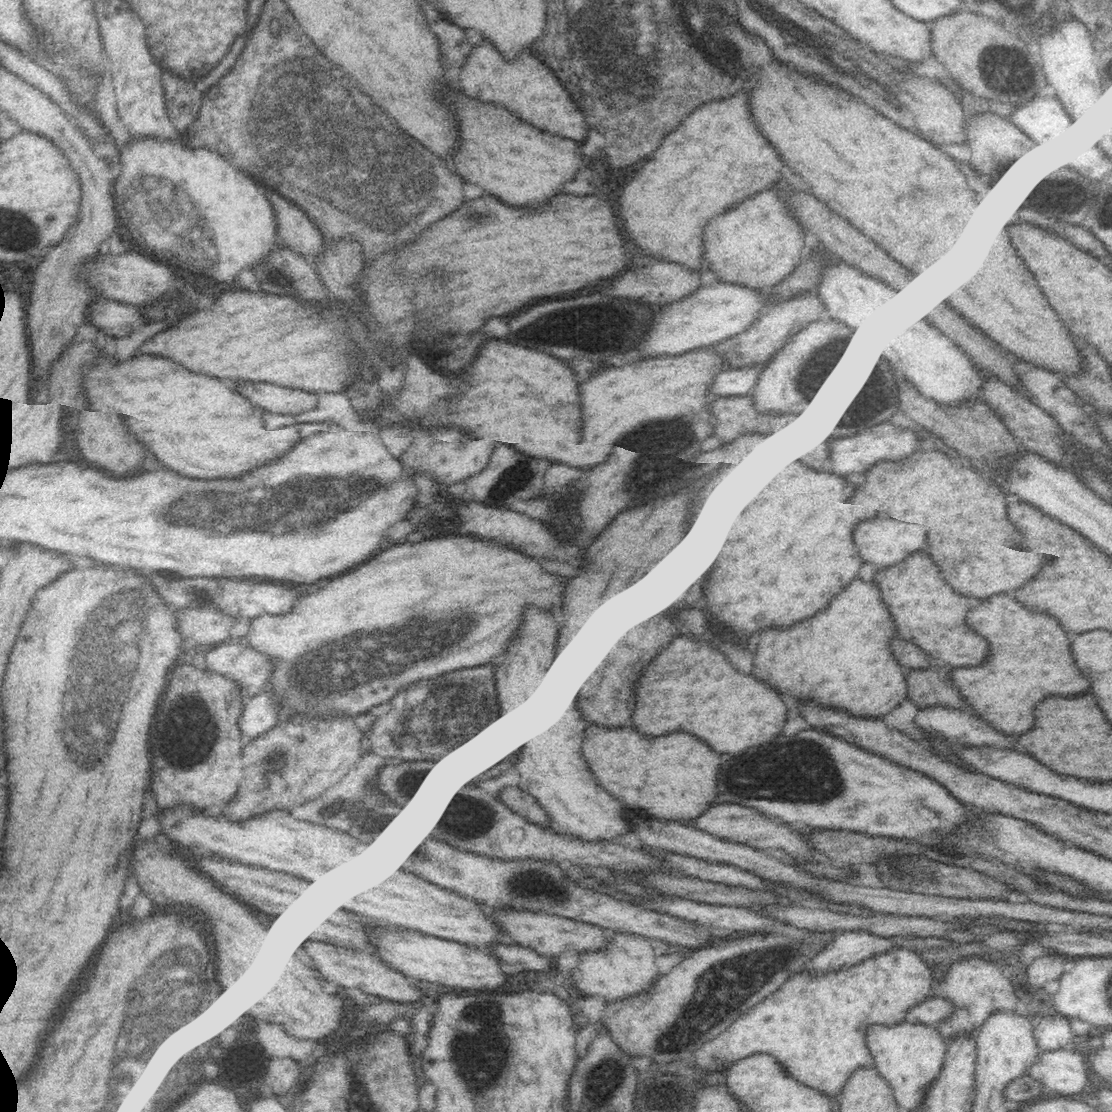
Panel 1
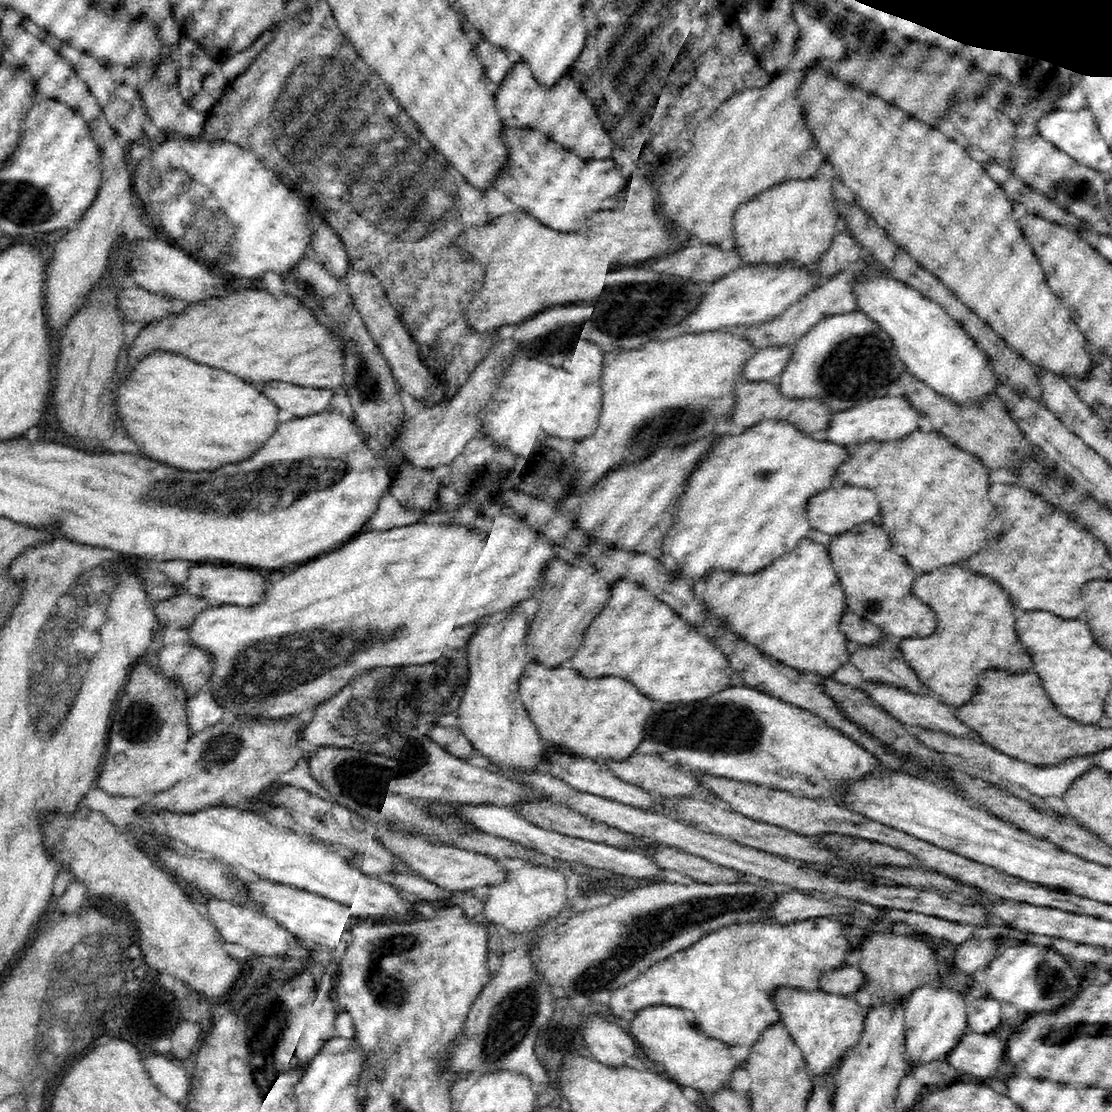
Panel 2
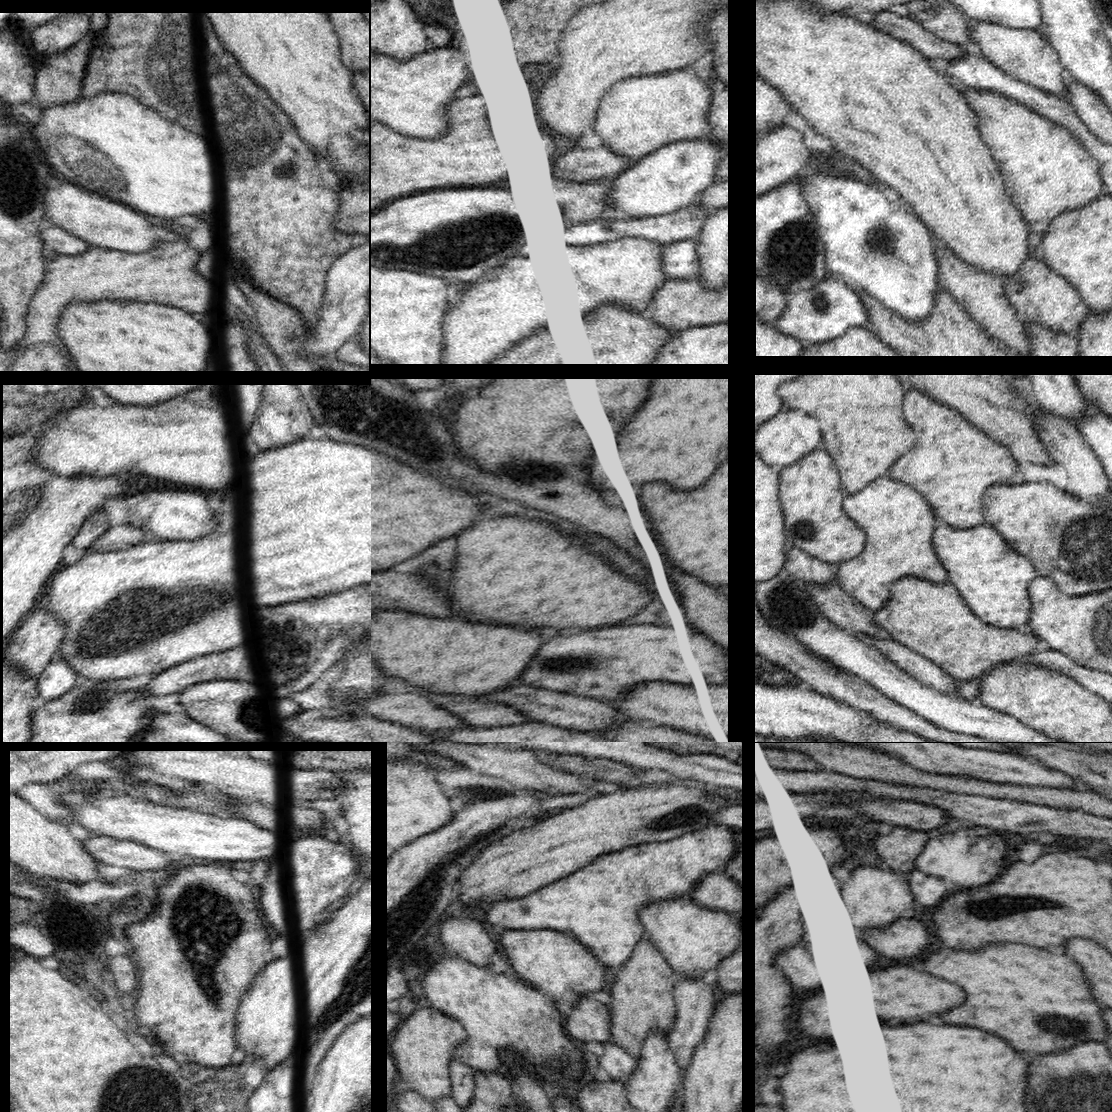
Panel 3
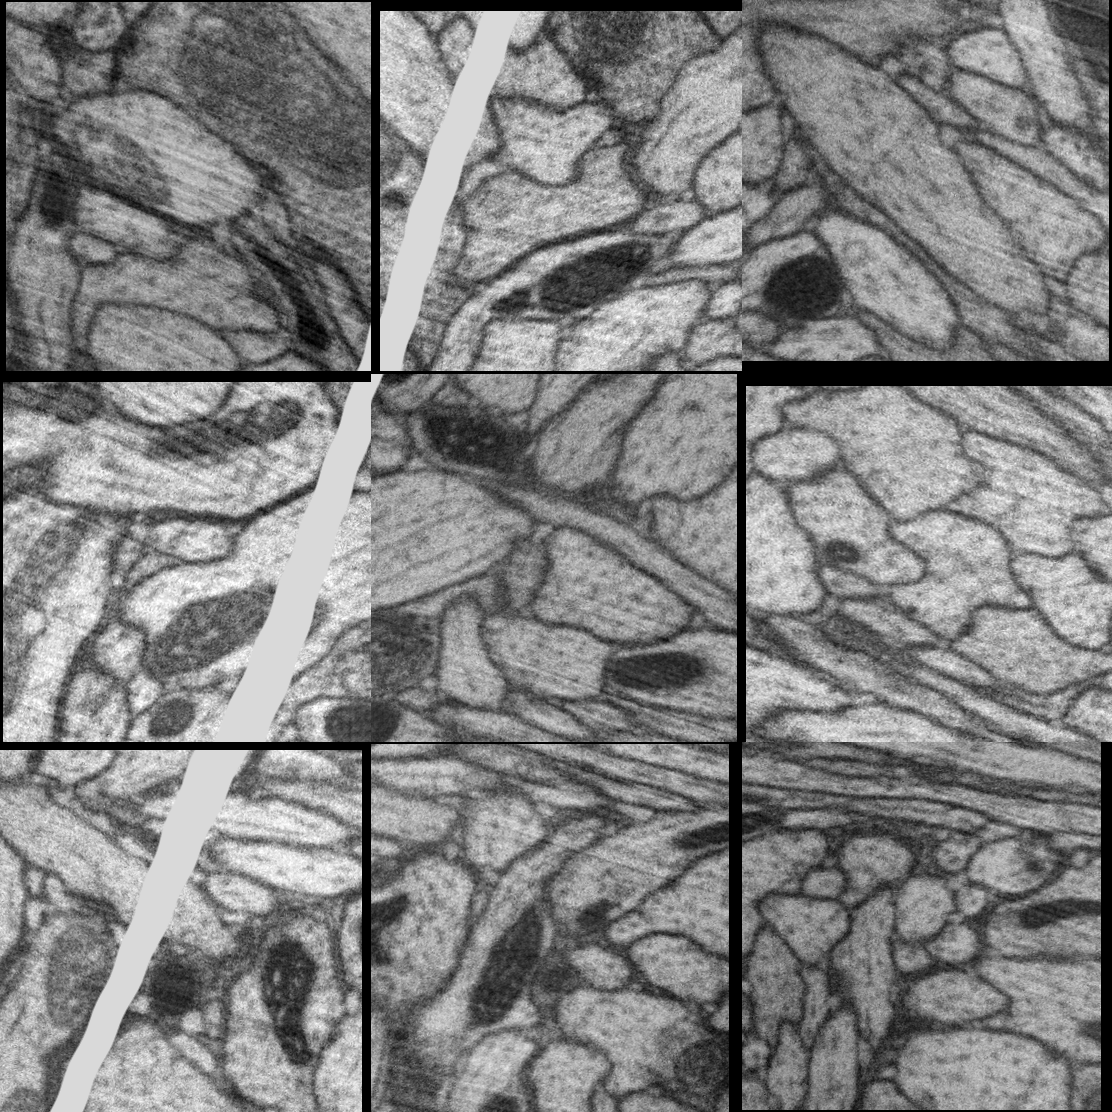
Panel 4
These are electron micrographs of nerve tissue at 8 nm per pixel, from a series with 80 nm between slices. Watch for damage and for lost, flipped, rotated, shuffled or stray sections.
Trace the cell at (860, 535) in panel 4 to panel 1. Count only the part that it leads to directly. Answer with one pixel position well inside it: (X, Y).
(924, 610)

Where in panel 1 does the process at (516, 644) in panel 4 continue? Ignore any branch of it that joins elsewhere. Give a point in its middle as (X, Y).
(674, 781)

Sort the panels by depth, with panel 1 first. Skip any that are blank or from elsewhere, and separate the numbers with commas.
1, 2, 4, 3

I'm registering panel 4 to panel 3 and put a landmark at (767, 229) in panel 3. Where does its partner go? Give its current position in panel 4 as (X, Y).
(787, 263)

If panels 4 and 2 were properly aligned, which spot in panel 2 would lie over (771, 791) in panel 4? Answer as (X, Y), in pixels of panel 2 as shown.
(789, 868)

